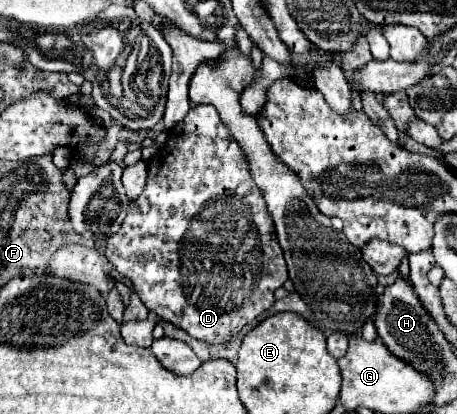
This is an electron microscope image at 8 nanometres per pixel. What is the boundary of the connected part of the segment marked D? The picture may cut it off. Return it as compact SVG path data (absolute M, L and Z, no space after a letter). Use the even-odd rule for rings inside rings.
M193 105L189 109L189 113L185 115L185 119L175 123L169 129L167 143L163 147L159 147L159 151L155 153L155 157L151 157L151 161L147 165L149 165L147 185L137 199L129 201L127 217L123 219L119 231L107 239L107 257L121 275L131 279L135 291L139 293L141 301L145 303L145 307L151 313L155 313L161 319L173 323L175 327L185 329L195 339L201 339L201 341L207 341L207 343L213 343L213 345L225 343L231 337L235 337L247 323L251 323L255 317L259 317L263 311L267 311L275 303L275 295L273 295L275 289L283 287L283 283L287 281L287 265L285 265L283 251L281 251L277 235L275 235L273 221L267 213L267 205L263 201L263 195L261 195L259 187L253 183L253 179L249 175L243 151L237 147L237 141L231 137L231 133L227 133L227 127L219 121L219 115L211 105ZM207 237L211 237L213 243L209 243Z

